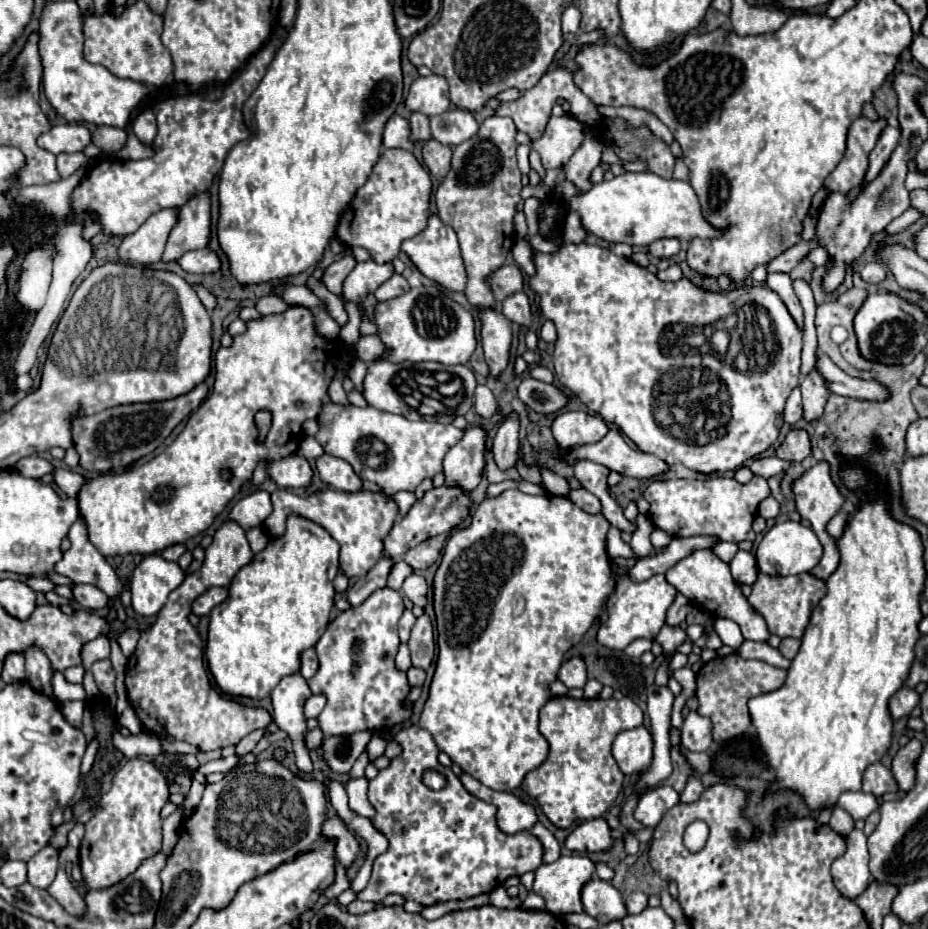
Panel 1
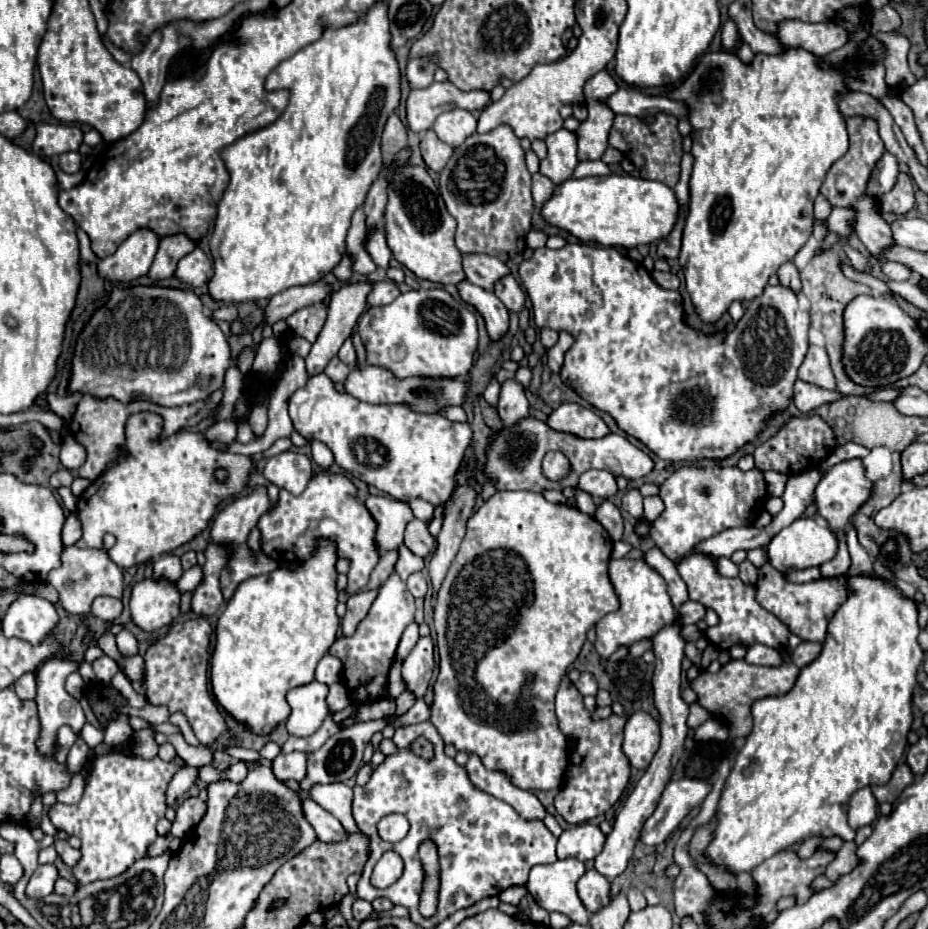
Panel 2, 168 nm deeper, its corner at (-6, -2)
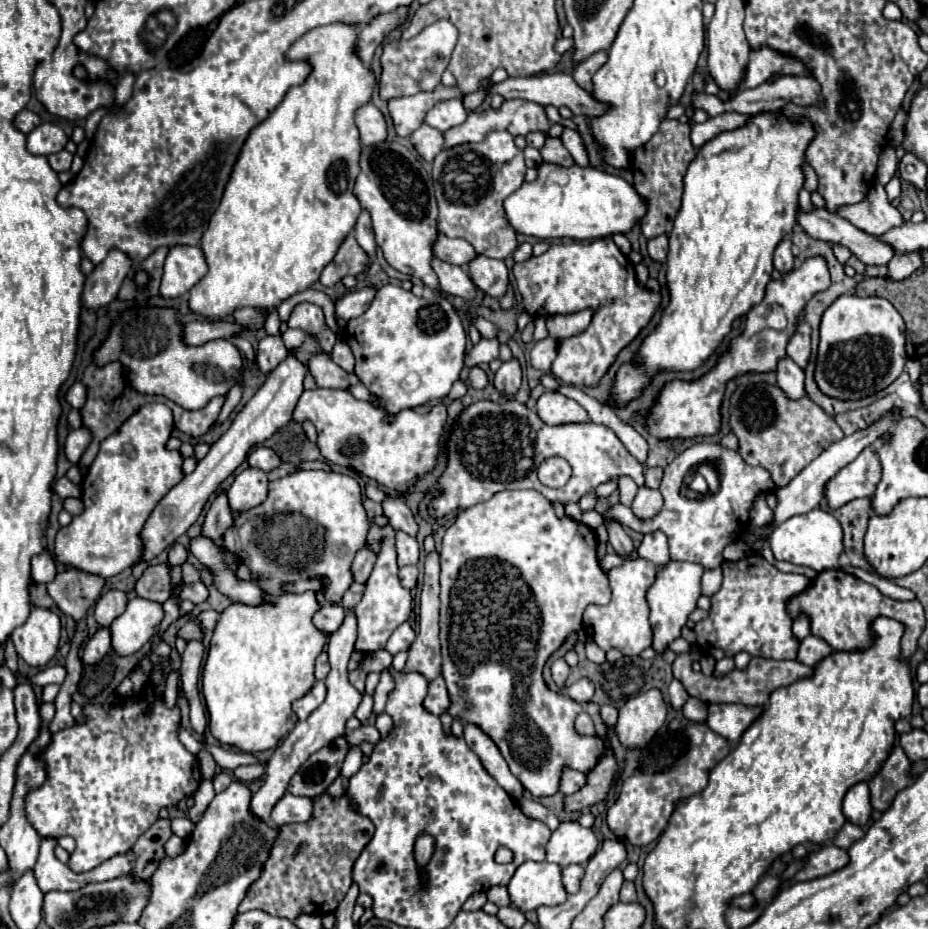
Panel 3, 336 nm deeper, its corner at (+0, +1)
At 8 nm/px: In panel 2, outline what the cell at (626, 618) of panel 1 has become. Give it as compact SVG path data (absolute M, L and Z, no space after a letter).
M612 559L610 561L610 581L616 589L616 595L620 599L620 609L614 613L604 615L596 623L596 651L600 657L610 657L616 649L628 647L642 639L652 639L670 619L674 619L676 609L670 603L666 581L658 571L654 571L650 565L634 559Z

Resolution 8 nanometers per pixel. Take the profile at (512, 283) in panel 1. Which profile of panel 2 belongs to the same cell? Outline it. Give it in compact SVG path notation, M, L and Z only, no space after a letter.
M466 253L462 255L462 259L464 259L464 275L468 277L470 283L482 289L492 289L502 275L510 273L506 263L502 263L498 257L492 255Z

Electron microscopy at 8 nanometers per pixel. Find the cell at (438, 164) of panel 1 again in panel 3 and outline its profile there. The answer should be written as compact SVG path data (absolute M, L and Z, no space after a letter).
M422 124L422 126L410 136L410 140L412 140L416 152L418 152L426 162L432 162L434 156L436 156L438 152L442 152L442 148L444 148L444 136L442 136L438 130L430 128L428 124Z

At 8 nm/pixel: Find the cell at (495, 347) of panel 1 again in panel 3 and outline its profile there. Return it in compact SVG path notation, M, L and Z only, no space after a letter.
M438 258L432 260L432 268L440 278L440 288L446 294L458 296L458 298L462 298L466 302L476 298L476 286L472 284L472 280L470 280L466 270L458 268L458 266L452 266L448 262L442 262Z

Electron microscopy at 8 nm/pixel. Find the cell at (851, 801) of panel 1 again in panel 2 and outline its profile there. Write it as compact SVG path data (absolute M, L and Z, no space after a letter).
M870 787L858 789L848 805L848 823L852 829L872 825L878 813L878 803L870 791Z

